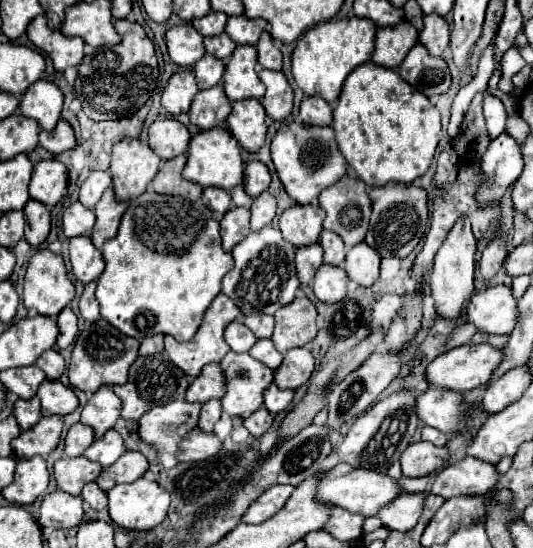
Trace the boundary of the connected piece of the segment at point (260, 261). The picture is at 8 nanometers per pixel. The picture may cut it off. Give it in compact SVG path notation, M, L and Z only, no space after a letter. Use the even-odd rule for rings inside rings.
M266 226L260 232L250 232L234 248L234 268L222 278L222 292L242 310L242 314L274 314L280 306L294 300L298 278L294 270L296 248L286 242L278 228Z

